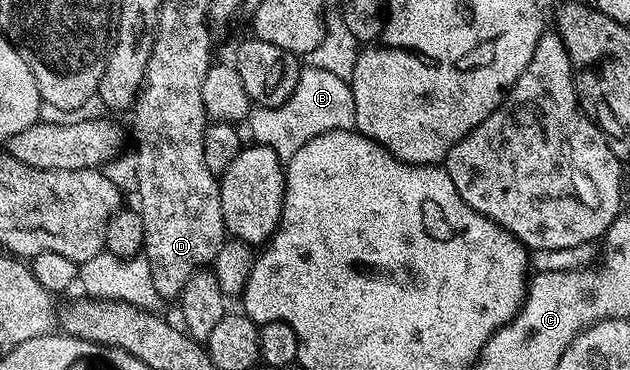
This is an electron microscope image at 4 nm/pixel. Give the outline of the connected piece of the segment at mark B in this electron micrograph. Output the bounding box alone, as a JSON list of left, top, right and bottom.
[249,67,353,162]

